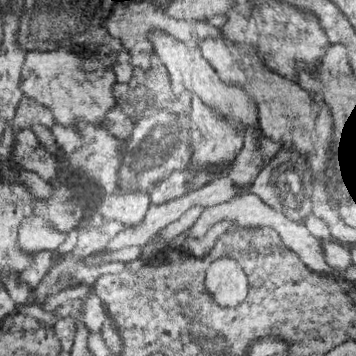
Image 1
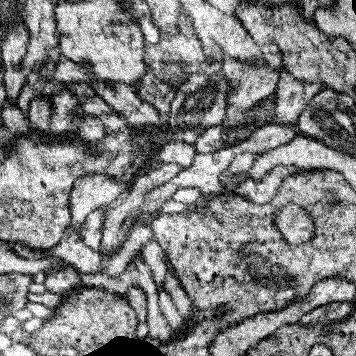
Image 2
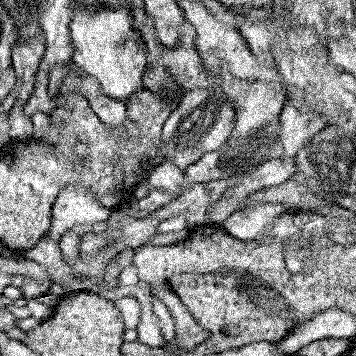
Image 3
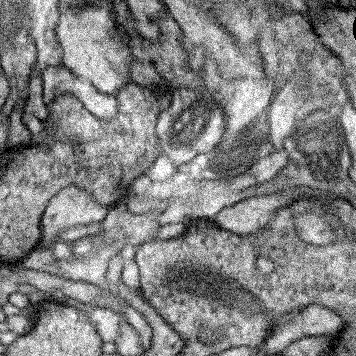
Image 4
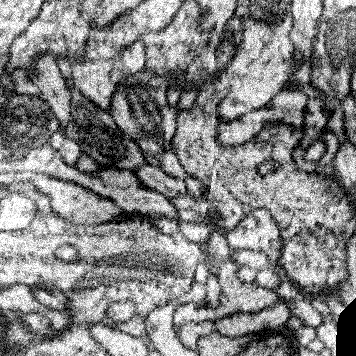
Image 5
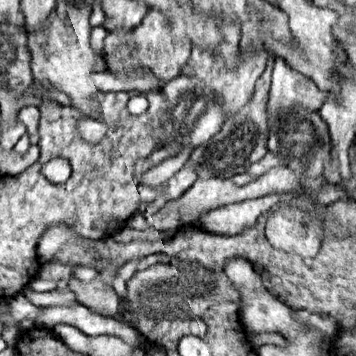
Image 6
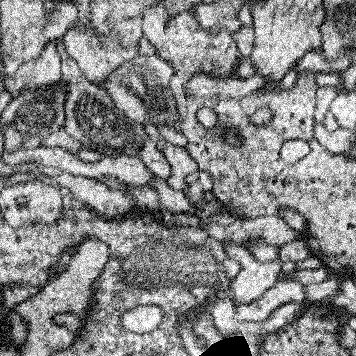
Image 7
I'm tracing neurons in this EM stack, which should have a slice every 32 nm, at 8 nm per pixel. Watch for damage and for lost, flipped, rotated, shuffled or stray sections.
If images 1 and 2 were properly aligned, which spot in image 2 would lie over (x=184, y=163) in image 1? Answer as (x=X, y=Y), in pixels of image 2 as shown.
(x=218, y=120)

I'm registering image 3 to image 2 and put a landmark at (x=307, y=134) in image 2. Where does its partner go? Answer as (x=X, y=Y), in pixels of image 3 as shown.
(x=300, y=177)

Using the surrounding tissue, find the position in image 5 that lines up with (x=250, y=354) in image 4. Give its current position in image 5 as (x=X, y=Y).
(x=84, y=330)

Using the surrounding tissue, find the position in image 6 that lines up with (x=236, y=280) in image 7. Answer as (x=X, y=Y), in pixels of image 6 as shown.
(x=115, y=294)

